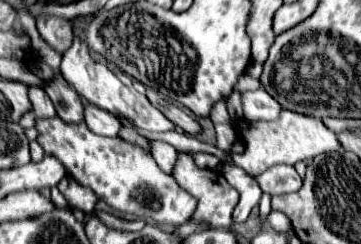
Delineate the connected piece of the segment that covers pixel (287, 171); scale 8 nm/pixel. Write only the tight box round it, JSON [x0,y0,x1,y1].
[258,164,302,194]

